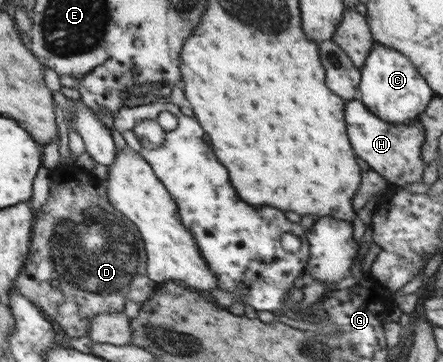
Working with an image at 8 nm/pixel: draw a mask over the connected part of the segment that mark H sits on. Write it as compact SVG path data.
M359 99L345 102L344 117L354 153L379 173L387 183L400 187L423 181L425 165L421 155L426 141L426 132L420 120L409 124L392 125L376 117Z

